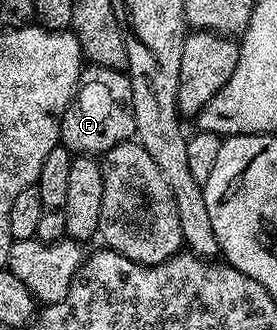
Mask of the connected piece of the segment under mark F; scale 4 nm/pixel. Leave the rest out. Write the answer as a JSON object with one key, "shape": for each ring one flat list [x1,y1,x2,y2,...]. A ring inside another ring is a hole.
{"shape":[[91,64,85,65,80,72,80,85,76,88,72,103,68,105,60,121,60,142,62,145,76,156,102,156,110,148,129,141,135,133,131,78,123,70]]}

